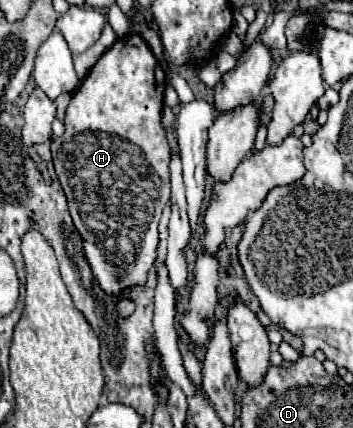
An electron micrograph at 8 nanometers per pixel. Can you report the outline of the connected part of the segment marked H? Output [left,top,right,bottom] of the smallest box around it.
[51,32,169,316]

